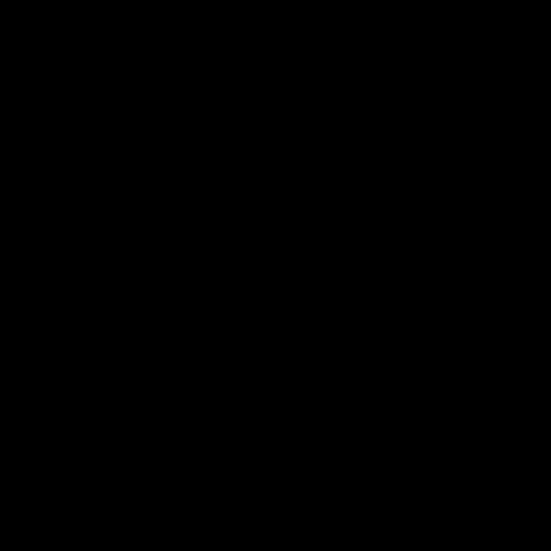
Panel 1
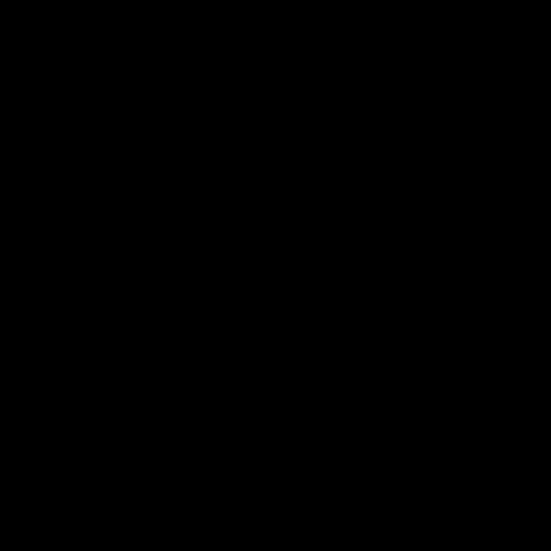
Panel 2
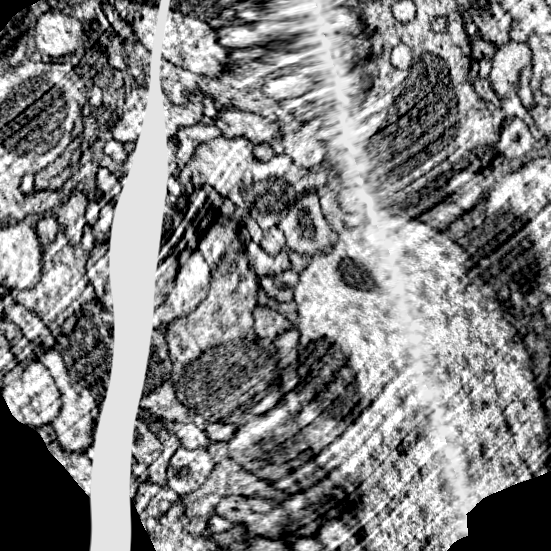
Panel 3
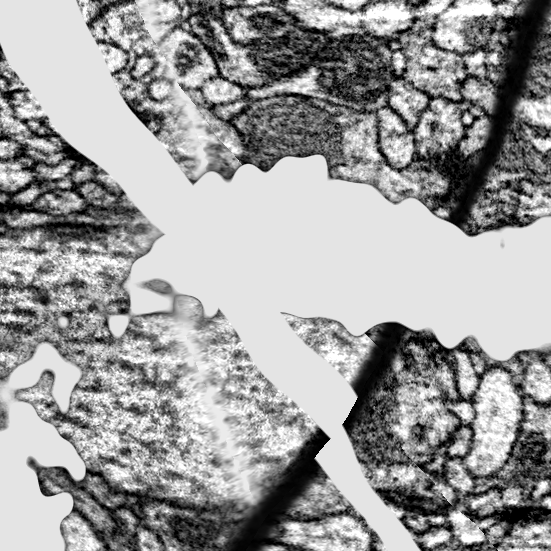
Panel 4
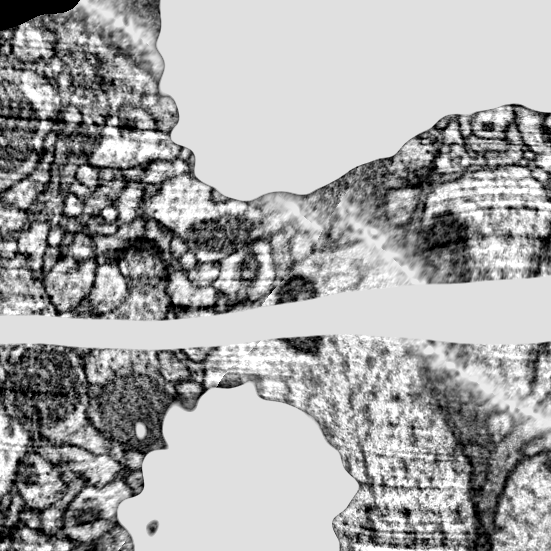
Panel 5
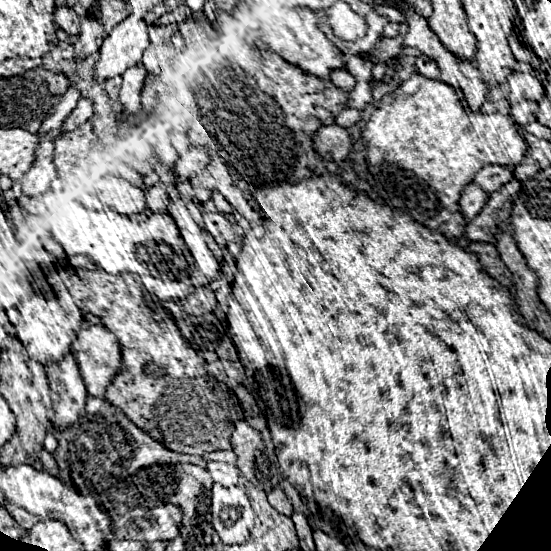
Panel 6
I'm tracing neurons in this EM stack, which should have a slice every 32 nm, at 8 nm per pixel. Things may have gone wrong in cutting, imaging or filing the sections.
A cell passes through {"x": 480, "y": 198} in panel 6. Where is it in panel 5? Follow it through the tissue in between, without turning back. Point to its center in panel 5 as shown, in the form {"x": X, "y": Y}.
{"x": 500, "y": 423}

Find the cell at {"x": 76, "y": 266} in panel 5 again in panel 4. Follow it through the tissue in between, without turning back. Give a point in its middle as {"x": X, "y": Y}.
{"x": 411, "y": 104}

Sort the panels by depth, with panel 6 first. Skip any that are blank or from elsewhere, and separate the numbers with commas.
6, 4, 3, 5

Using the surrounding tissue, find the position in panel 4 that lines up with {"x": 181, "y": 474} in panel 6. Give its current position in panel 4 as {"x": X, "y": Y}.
{"x": 259, "y": 73}

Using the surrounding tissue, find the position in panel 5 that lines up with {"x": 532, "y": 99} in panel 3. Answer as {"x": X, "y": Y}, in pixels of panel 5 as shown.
{"x": 472, "y": 134}

